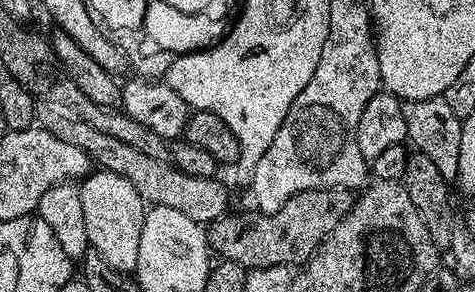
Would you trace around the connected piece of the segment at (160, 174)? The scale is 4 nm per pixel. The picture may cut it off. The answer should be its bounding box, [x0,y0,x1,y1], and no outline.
[34,101,230,225]

